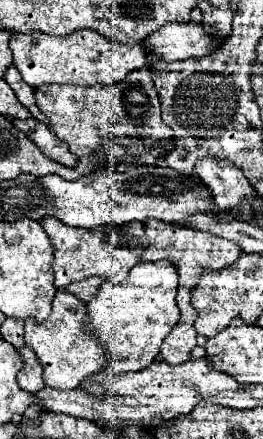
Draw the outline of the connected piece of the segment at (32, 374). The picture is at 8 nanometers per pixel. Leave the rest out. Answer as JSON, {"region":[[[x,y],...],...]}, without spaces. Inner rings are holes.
{"region":[[[24,346],[18,350],[20,358],[22,358],[22,368],[16,376],[16,382],[22,390],[30,392],[30,394],[36,394],[38,390],[44,388],[44,382],[42,382],[42,364],[36,360],[36,354],[32,352],[32,348]]]}

